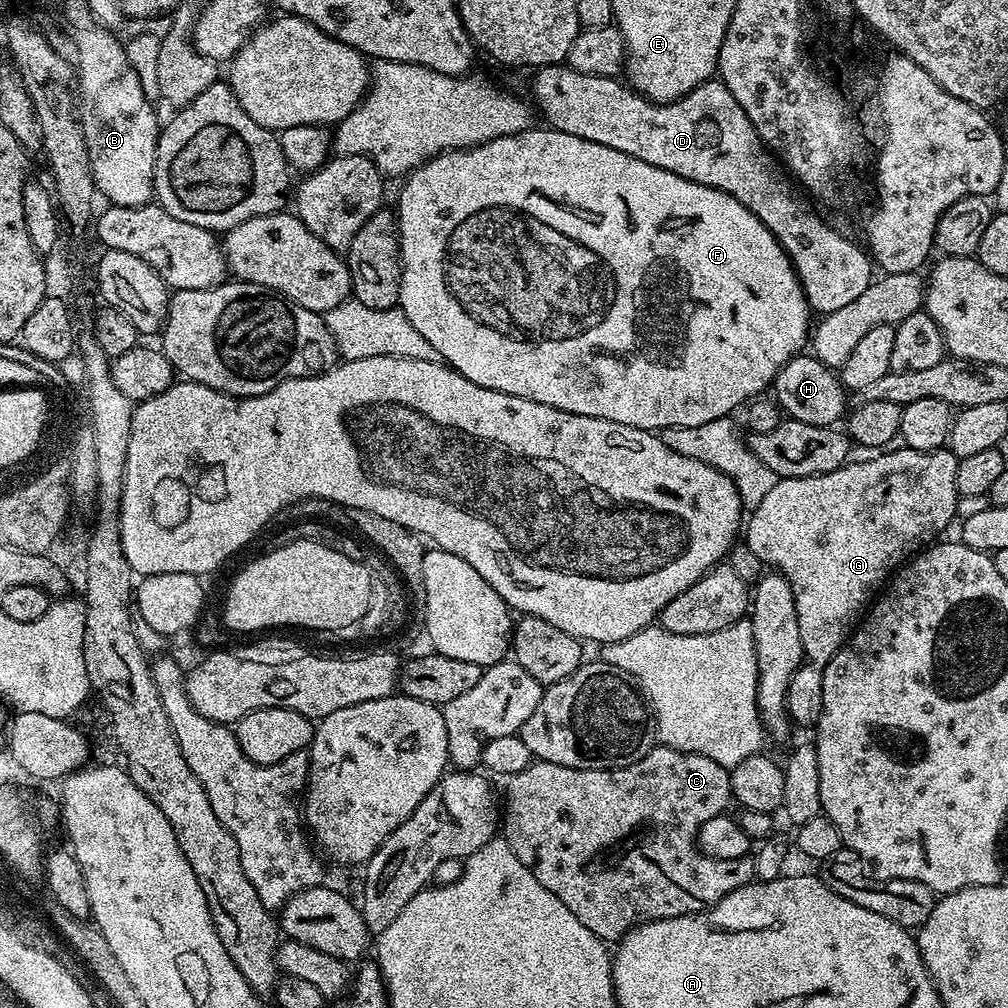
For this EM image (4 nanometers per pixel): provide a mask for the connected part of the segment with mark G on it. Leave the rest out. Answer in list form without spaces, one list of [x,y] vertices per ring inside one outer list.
[[[903,448],[898,450],[898,454],[881,451],[873,456],[876,456],[873,460],[853,459],[844,467],[824,472],[821,476],[786,476],[777,479],[776,485],[770,490],[770,494],[766,494],[766,498],[762,498],[762,502],[758,502],[758,506],[751,509],[750,515],[752,517],[749,520],[747,517],[746,520],[746,532],[748,528],[746,544],[750,550],[761,559],[764,566],[784,576],[786,582],[790,582],[790,586],[794,590],[794,606],[798,610],[798,634],[802,634],[802,650],[806,653],[809,661],[812,659],[827,662],[831,660],[834,654],[838,654],[838,650],[848,643],[849,636],[852,635],[861,617],[865,615],[866,609],[873,603],[874,597],[881,591],[885,581],[909,557],[919,553],[925,547],[926,542],[936,538],[931,538],[931,536],[938,535],[956,516],[956,502],[958,499],[956,494],[956,466],[958,458],[951,450],[919,452],[913,448]]]

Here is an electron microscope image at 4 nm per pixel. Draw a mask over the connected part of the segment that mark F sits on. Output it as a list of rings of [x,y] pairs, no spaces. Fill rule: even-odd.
[[[533,126],[518,134],[510,134],[502,138],[494,138],[485,144],[473,148],[457,148],[450,152],[441,152],[439,156],[425,160],[421,168],[408,173],[403,181],[404,189],[400,192],[400,210],[398,209],[400,234],[401,288],[398,307],[404,312],[409,323],[418,330],[422,337],[434,346],[438,356],[448,367],[462,374],[470,382],[478,386],[486,386],[490,390],[498,390],[502,394],[514,394],[534,402],[542,402],[546,406],[554,406],[570,414],[582,414],[590,418],[606,418],[610,422],[618,422],[622,426],[642,428],[646,432],[655,433],[662,428],[674,426],[702,426],[702,422],[714,422],[733,415],[736,407],[747,405],[748,401],[759,397],[773,387],[780,368],[786,362],[805,351],[810,340],[810,309],[804,287],[796,276],[794,266],[786,254],[786,250],[774,238],[774,234],[754,215],[738,198],[726,194],[717,188],[702,186],[698,182],[690,182],[690,178],[682,178],[670,170],[662,170],[658,166],[650,166],[650,162],[642,162],[630,154],[622,154],[622,150],[610,150],[610,146],[602,146],[598,142],[590,142],[586,138],[578,138],[574,134],[566,134],[551,126]]]

